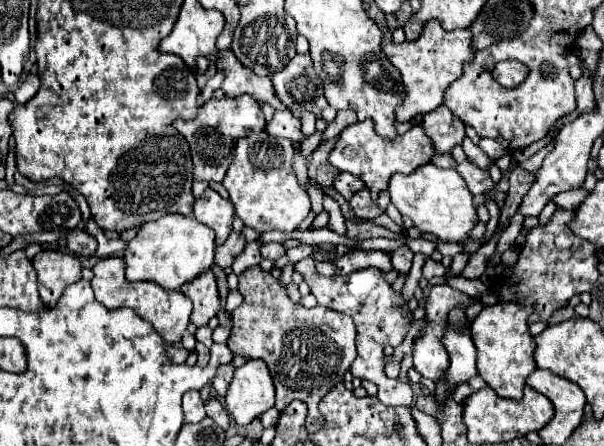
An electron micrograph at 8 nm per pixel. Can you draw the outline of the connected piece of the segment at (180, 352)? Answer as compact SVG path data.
M166 345L166 355L172 363L184 363L188 357L188 351L184 347L176 347L176 345Z

